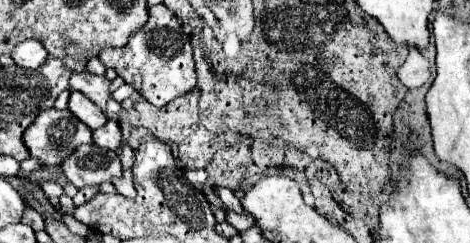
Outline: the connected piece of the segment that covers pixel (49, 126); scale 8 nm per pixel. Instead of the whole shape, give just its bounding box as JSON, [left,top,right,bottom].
[23,108,93,166]

